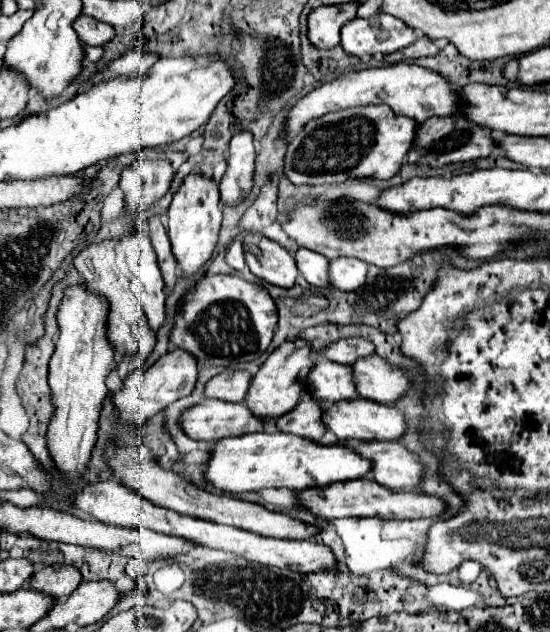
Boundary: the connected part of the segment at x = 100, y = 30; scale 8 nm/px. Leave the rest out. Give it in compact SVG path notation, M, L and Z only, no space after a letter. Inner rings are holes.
M79 16L75 20L75 32L87 46L105 46L109 40L115 38L115 30L109 24L99 20L91 20L91 16Z

